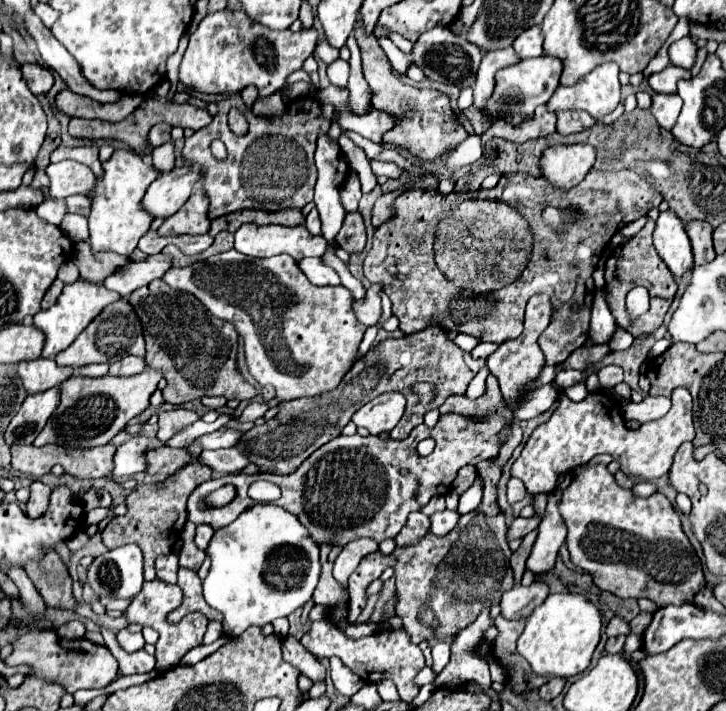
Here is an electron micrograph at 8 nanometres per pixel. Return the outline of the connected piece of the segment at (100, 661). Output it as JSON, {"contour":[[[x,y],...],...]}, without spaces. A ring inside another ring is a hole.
{"contour":[[[36,630],[20,636],[12,642],[14,652],[4,660],[8,666],[20,666],[26,664],[32,668],[26,678],[40,678],[46,682],[60,684],[66,692],[74,694],[76,690],[90,690],[90,688],[106,688],[114,676],[118,674],[118,662],[112,656],[112,652],[106,646],[92,644],[86,638],[78,640],[64,640],[58,636],[56,630]],[[70,646],[82,646],[82,648],[70,648]]]}

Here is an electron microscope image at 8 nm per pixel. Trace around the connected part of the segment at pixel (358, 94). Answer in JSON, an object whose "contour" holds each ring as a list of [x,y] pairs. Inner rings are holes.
{"contour":[[[354,34],[348,38],[346,46],[350,48],[350,80],[348,80],[348,90],[350,90],[350,106],[354,106],[358,112],[366,112],[370,104],[370,88],[366,80],[360,74],[360,48],[356,44]]]}

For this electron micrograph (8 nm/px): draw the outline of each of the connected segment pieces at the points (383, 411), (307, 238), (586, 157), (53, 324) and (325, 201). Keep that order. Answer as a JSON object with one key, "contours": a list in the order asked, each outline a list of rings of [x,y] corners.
{"contours":[[[[400,392],[380,394],[378,398],[364,404],[352,416],[352,422],[356,426],[368,428],[370,434],[380,434],[384,430],[392,430],[404,414],[404,404],[406,404],[406,400]]],[[[244,224],[238,228],[236,250],[252,258],[270,258],[278,254],[290,254],[296,262],[306,256],[322,256],[326,252],[326,240],[310,234],[304,226],[256,226]]],[[[554,144],[542,152],[538,166],[542,170],[542,178],[550,180],[556,188],[570,190],[584,180],[594,160],[596,150],[588,144]]],[[[84,280],[66,284],[56,304],[48,310],[40,310],[34,316],[34,326],[40,328],[46,336],[42,358],[54,358],[58,352],[66,350],[72,344],[72,340],[78,338],[78,332],[82,332],[82,328],[86,328],[86,324],[90,324],[90,320],[94,320],[98,312],[102,312],[102,308],[106,308],[106,304],[112,304],[114,300],[120,300],[120,296],[116,292],[108,292],[102,284],[90,284]]],[[[328,136],[318,138],[316,168],[318,168],[318,180],[316,180],[314,204],[322,220],[322,236],[332,242],[346,214],[338,192],[348,176],[348,162],[338,144],[332,142]]]]}

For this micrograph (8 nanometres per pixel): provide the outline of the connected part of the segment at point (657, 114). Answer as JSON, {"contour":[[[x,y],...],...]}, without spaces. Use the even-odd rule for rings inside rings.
{"contour":[[[654,94],[650,112],[658,120],[658,124],[666,130],[674,128],[678,114],[682,110],[682,98],[678,94]]]}

